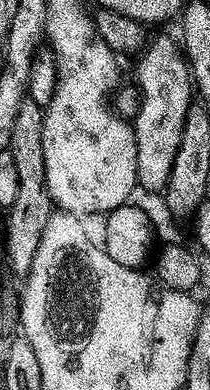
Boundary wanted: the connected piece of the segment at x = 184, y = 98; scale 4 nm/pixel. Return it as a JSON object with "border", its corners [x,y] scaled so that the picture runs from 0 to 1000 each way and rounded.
{"border":[[[743,92],[700,105],[695,121],[662,136],[648,164],[643,218],[667,228],[671,272],[638,310],[648,333],[648,382],[657,426],[648,456],[671,485],[705,492],[776,495],[829,428],[833,397],[867,364],[871,326],[890,292],[924,269],[924,208],[905,167],[867,131],[800,92]]]}

